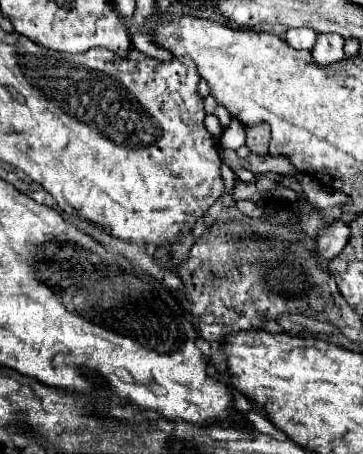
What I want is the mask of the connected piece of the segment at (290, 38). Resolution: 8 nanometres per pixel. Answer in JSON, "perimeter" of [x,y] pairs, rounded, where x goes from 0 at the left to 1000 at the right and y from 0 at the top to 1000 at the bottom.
{"perimeter":[[[818,59],[818,64],[791,64],[791,95],[813,108],[851,108],[868,99],[868,86],[873,86],[873,73],[862,64],[846,64],[846,59]]]}

